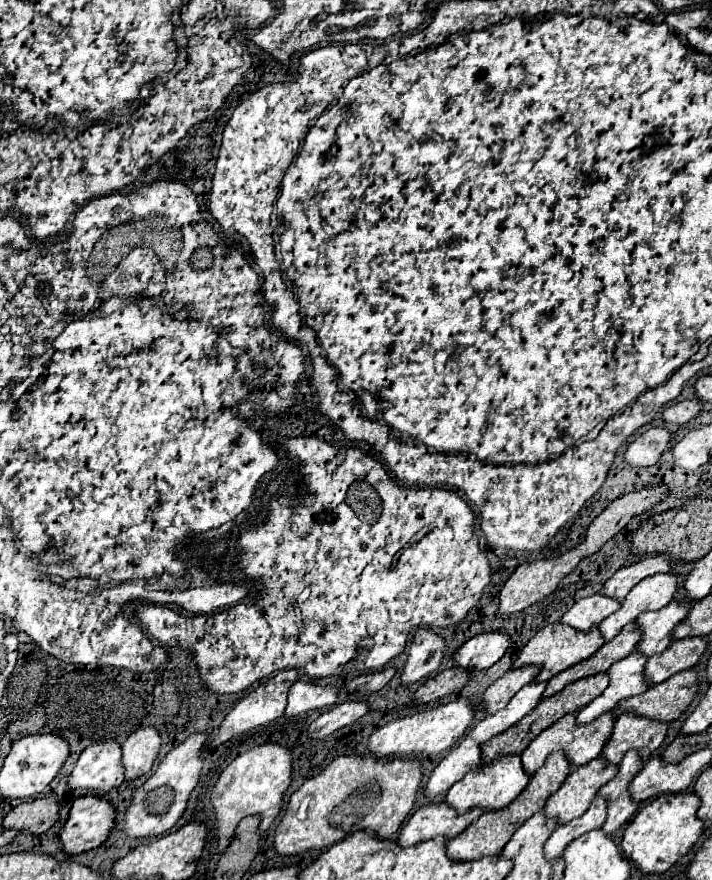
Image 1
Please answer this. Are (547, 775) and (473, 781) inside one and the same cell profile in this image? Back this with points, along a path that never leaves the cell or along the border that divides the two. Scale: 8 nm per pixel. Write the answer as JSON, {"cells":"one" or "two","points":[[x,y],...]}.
{"cells":"two","points":[[485,811],[499,810],[508,806],[527,787],[531,775]]}

